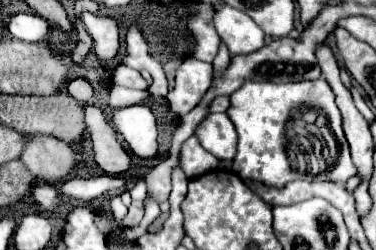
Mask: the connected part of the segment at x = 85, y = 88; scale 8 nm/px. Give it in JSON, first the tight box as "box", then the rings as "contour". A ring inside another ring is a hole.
{"box":[67,78,93,104],"contour":[[[77,78],[67,83],[67,92],[81,104],[87,104],[87,96],[91,92],[91,98],[93,98],[93,86],[84,78]]]}

